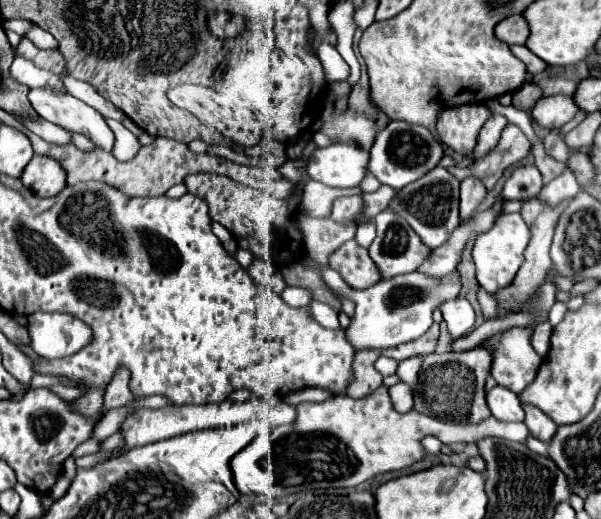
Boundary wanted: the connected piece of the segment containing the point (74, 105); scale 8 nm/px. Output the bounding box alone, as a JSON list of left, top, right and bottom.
[29,90,115,152]

